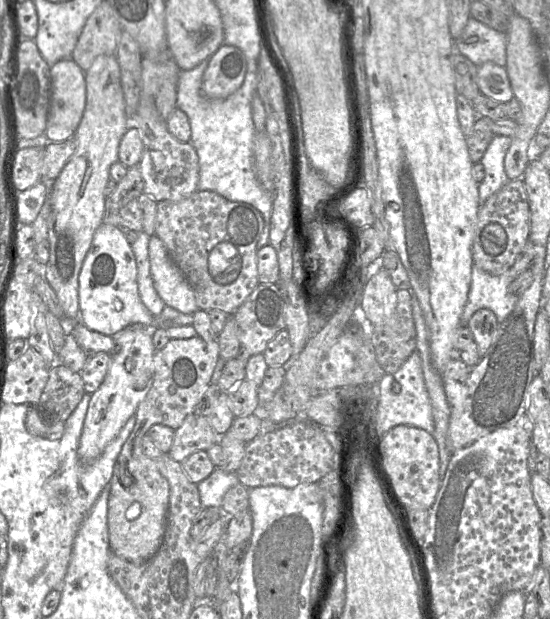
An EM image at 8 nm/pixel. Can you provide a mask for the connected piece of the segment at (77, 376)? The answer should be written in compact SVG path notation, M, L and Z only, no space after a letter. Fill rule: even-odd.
M56 363L50 367L48 381L36 407L47 422L65 422L85 393L81 374Z

